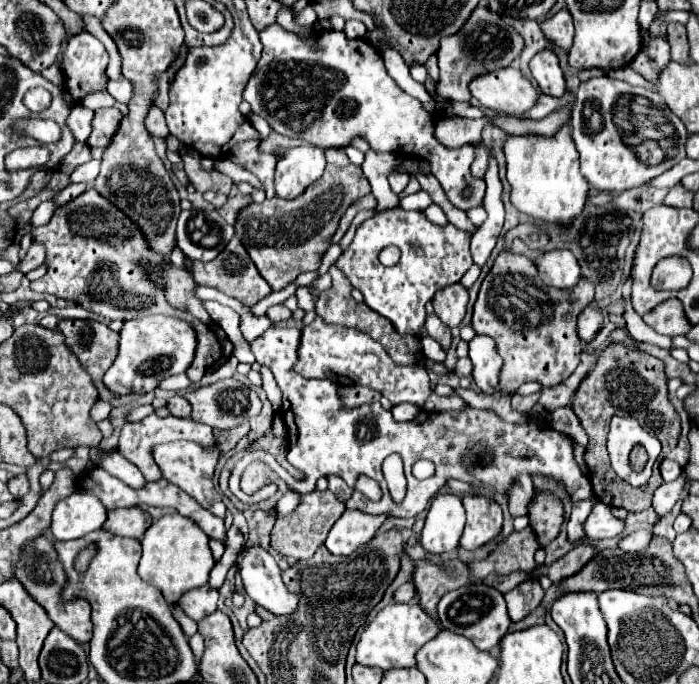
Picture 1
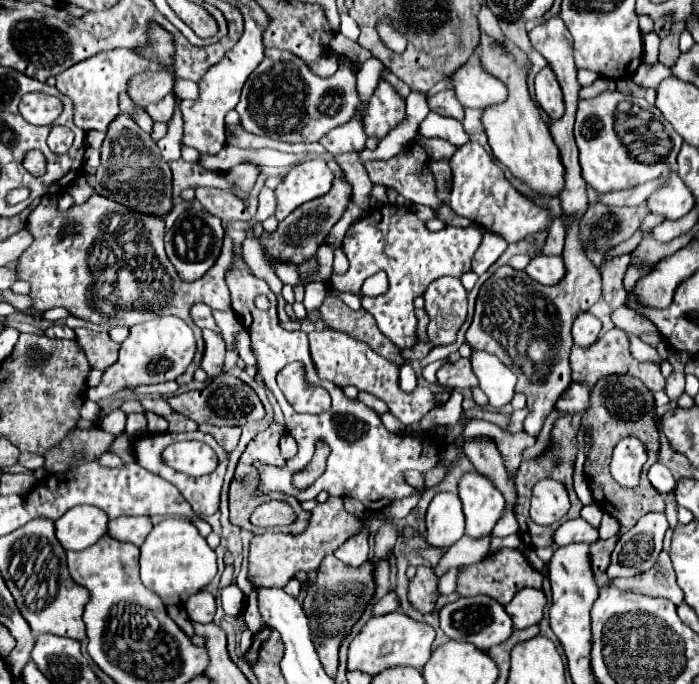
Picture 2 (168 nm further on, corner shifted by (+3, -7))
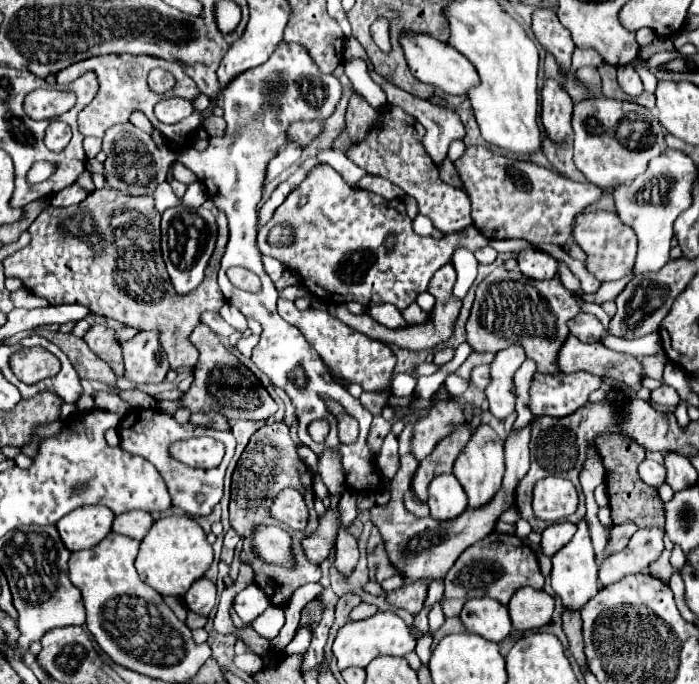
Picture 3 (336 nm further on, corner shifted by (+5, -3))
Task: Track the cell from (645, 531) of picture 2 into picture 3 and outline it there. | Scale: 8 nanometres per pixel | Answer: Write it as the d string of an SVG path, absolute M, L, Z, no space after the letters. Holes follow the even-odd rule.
M638 529L638 533L632 535L624 551L614 553L600 563L600 583L610 585L630 573L644 571L664 551L662 537L662 529Z

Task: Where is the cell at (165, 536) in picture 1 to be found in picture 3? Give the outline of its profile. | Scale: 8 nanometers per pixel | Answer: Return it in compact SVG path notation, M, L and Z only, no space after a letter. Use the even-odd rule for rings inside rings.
M170 515L158 519L148 535L140 543L140 553L136 557L136 571L144 583L154 587L160 595L184 597L190 585L200 579L214 559L212 545L206 541L204 529L186 515Z

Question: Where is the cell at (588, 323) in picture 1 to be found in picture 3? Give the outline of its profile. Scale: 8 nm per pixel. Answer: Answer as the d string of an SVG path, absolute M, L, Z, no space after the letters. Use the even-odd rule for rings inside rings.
M578 313L574 319L570 319L568 329L580 341L598 341L602 335L606 335L604 325L594 315L586 313Z

